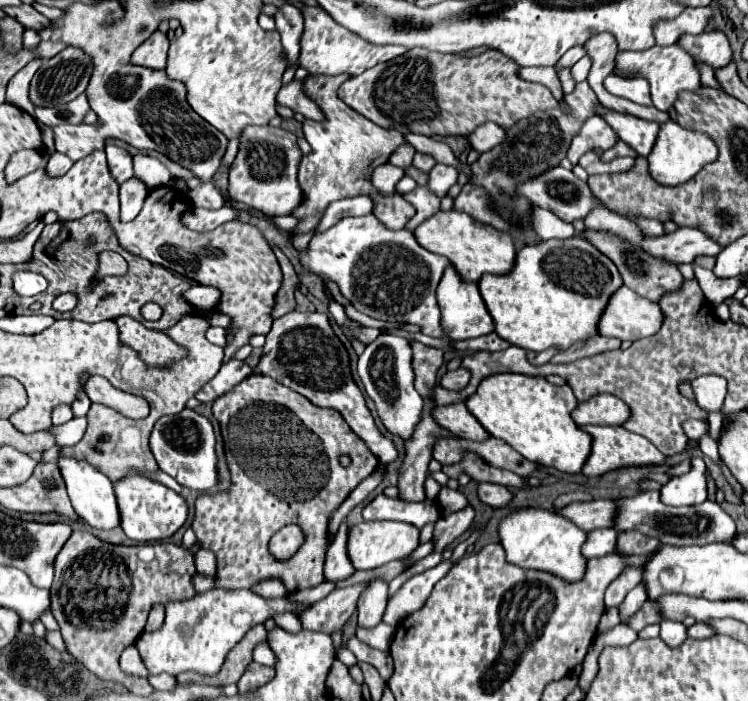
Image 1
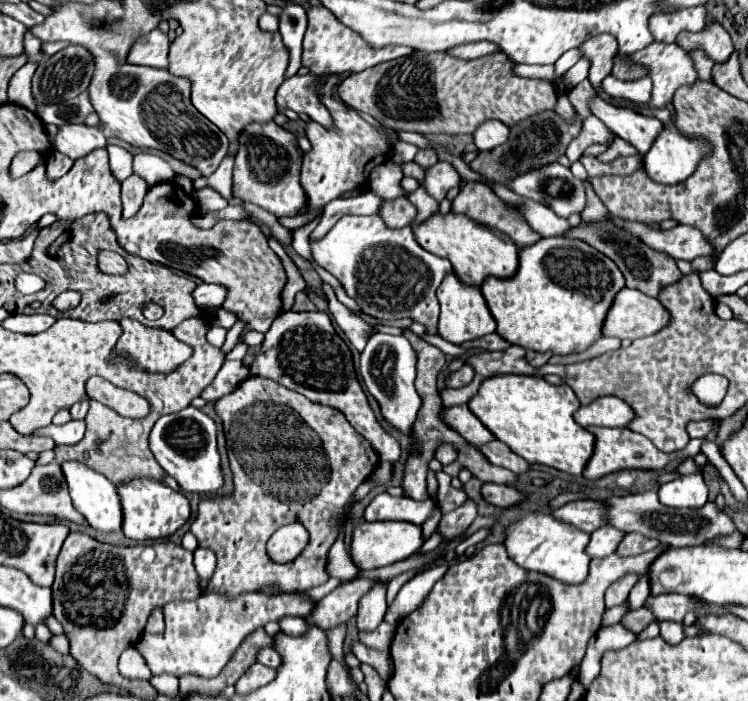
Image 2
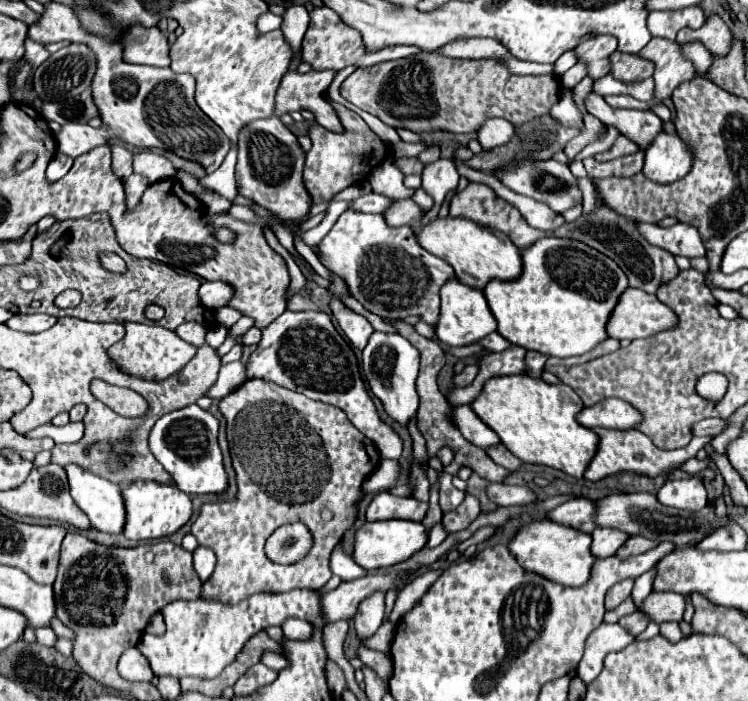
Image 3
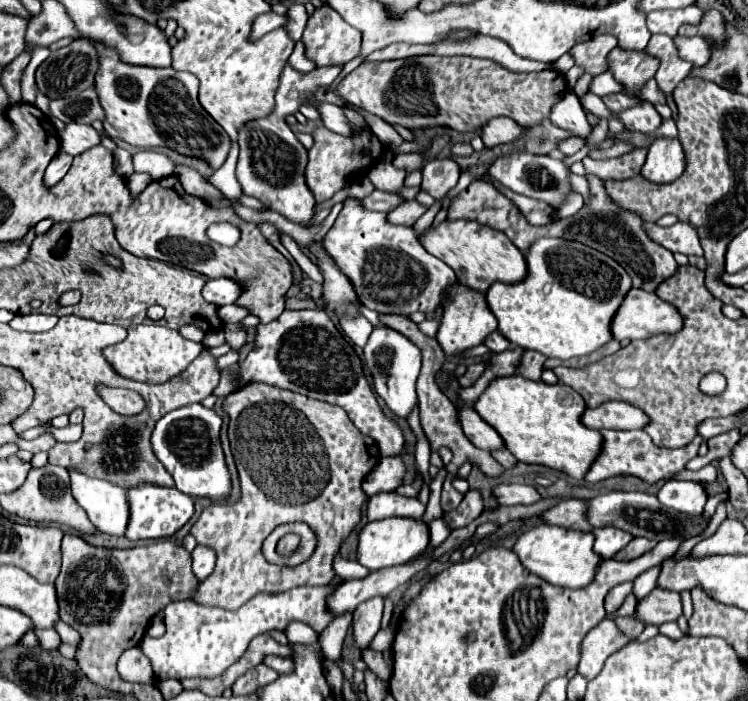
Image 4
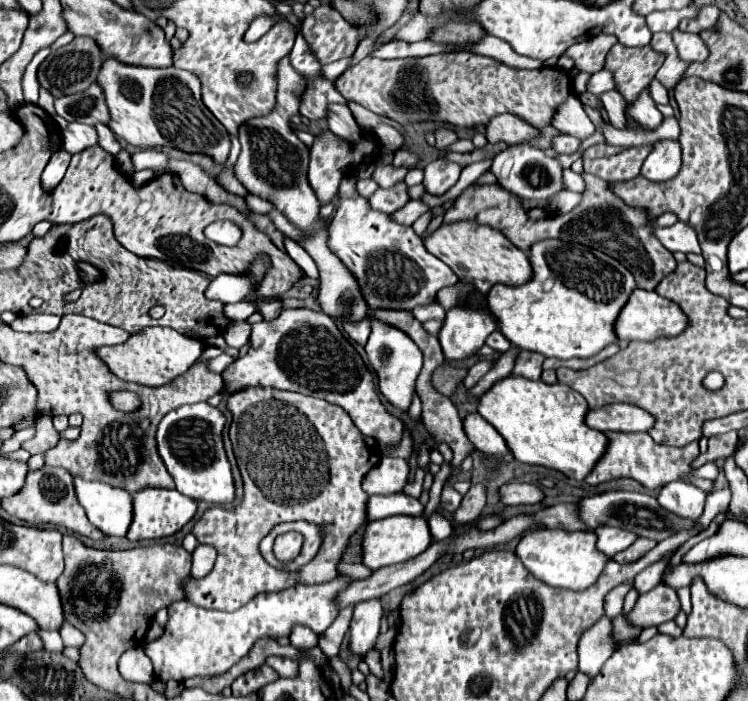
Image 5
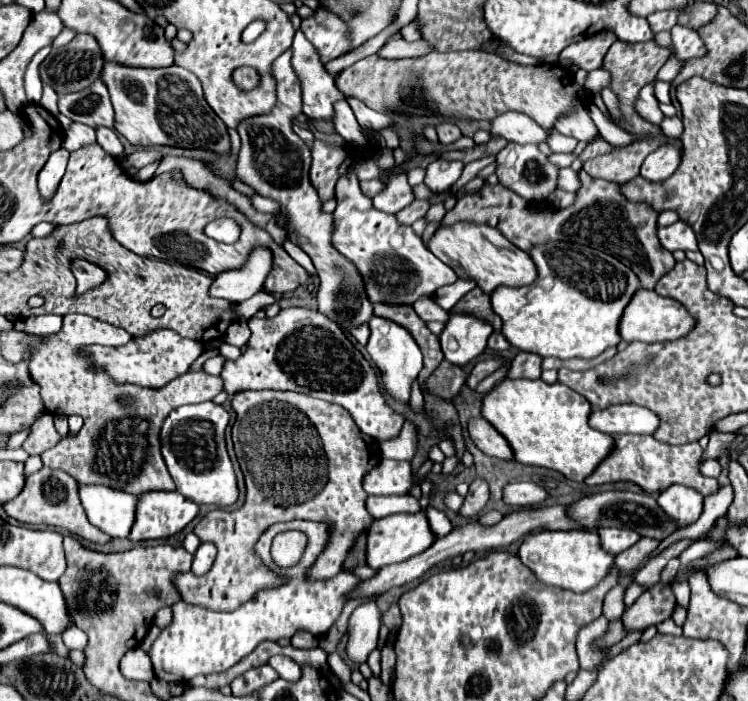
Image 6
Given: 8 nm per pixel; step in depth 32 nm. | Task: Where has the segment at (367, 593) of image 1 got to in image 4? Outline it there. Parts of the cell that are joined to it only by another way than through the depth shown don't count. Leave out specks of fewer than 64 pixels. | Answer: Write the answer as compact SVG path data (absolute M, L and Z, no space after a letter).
M374 596L372 600L366 600L364 604L360 604L356 608L352 626L354 626L354 640L356 640L356 646L360 650L368 648L370 640L380 630L382 610L384 610L384 598L382 596Z

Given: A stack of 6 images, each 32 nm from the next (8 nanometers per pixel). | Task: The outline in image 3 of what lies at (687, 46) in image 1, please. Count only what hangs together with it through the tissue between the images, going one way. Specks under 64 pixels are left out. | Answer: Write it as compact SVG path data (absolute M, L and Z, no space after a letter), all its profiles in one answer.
M710 16L700 30L680 30L676 38L678 44L688 44L694 40L702 42L712 56L726 56L732 46L732 34L718 16Z

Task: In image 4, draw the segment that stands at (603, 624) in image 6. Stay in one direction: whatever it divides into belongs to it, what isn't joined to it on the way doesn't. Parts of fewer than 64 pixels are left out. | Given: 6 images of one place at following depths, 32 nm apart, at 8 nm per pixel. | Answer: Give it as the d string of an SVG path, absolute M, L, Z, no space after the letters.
M602 620L596 628L592 628L584 642L582 642L582 658L578 664L578 674L582 674L586 680L592 680L600 674L600 668L604 666L604 660L624 648L631 639L624 636L620 632L620 628L616 628L616 624L612 620Z

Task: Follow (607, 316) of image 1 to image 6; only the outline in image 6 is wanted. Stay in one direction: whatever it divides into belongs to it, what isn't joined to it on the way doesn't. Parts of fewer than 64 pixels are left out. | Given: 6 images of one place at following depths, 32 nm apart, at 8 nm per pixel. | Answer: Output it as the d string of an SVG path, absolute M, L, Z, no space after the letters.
M640 288L636 296L632 296L628 308L624 308L624 316L620 318L620 336L626 342L660 342L660 340L676 340L688 334L694 328L694 318L686 312L686 308L672 300L656 294L654 290Z

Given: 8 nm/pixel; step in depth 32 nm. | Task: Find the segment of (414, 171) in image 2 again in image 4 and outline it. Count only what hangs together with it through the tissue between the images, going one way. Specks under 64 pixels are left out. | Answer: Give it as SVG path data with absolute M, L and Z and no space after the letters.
M398 154L393 159L393 165L404 169L407 173L422 169L422 158L420 154Z

